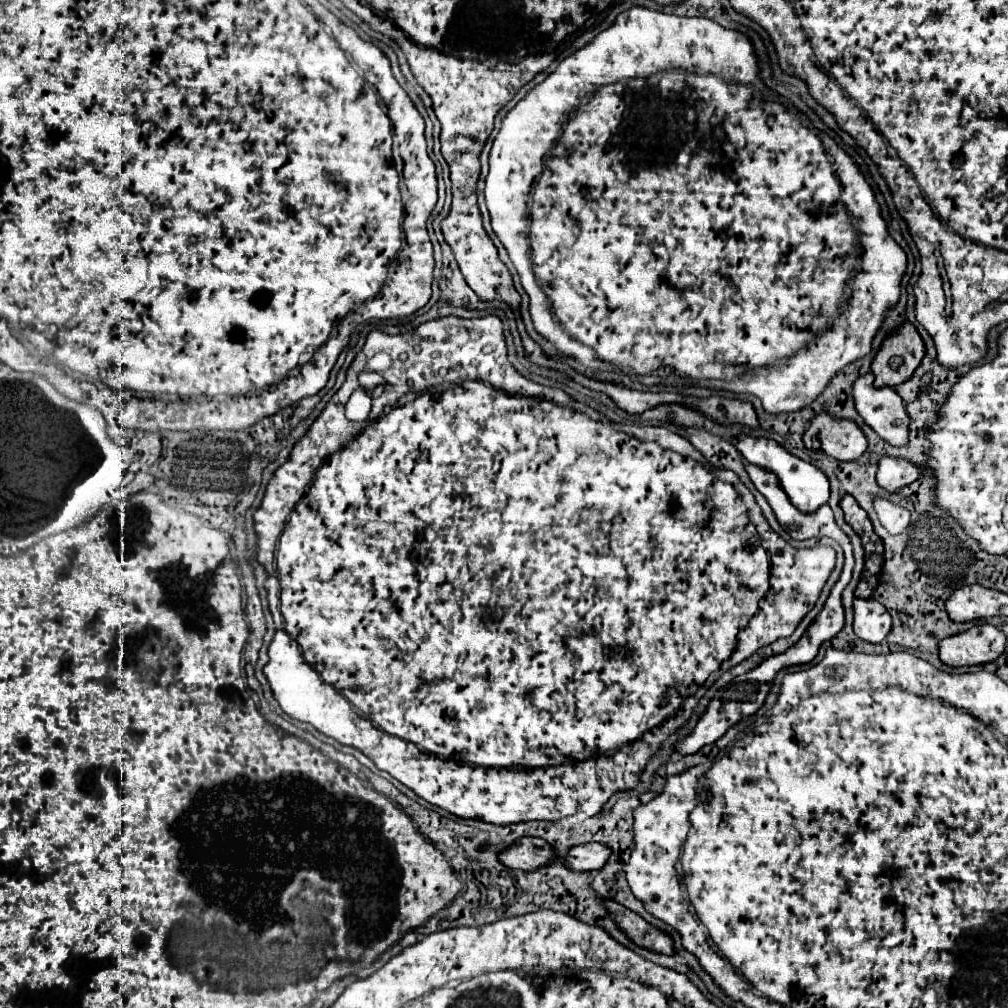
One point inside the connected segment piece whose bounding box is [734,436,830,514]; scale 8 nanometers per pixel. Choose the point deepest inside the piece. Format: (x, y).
(808, 488)

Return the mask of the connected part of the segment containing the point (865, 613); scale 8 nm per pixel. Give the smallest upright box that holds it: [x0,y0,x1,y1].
[854,598,892,644]

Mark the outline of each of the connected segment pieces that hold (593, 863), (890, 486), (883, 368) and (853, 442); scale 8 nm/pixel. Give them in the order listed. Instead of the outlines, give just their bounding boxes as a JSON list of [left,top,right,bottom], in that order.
[[566,842,612,872],[876,458,920,492],[872,322,924,386],[804,414,868,462]]

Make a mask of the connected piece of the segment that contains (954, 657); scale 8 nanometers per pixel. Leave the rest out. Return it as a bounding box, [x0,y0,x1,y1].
[940,624,1006,668]

